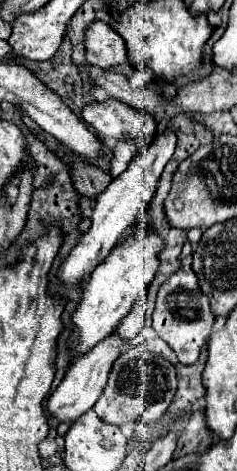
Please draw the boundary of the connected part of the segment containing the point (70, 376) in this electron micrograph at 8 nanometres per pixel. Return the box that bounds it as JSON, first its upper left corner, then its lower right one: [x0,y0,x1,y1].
[48,333,122,423]

